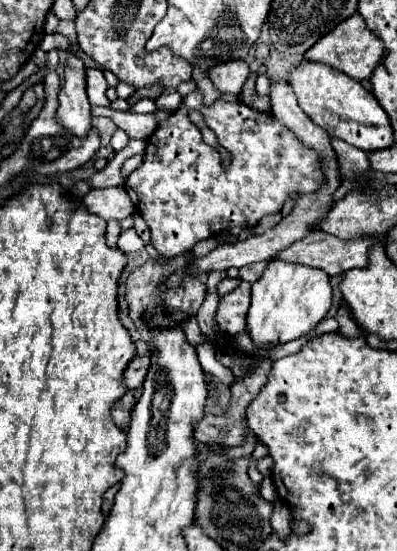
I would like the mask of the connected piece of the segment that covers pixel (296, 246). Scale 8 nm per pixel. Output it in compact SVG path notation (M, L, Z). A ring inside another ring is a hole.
M320 229L308 233L304 239L300 239L298 243L292 243L288 249L280 251L278 257L284 261L292 261L292 263L304 263L310 267L320 267L324 269L328 275L342 275L350 269L366 269L368 267L368 251L380 243L380 237L376 239L350 239L350 241L340 241L334 235L328 235Z

